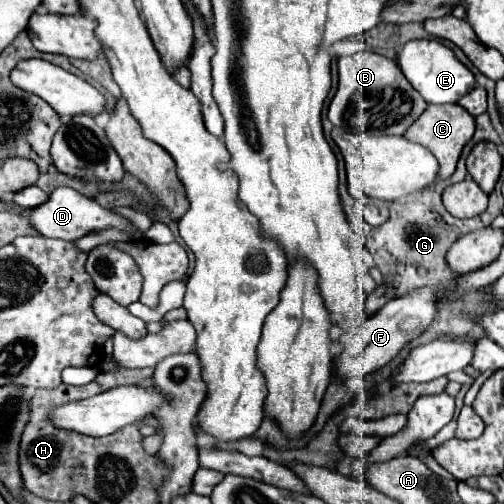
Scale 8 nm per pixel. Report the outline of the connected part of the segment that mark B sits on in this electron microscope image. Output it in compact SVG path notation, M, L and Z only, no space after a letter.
M362 50L338 60L338 90L328 106L328 120L346 132L380 132L380 136L404 136L406 128L426 110L426 100L404 78L396 60Z

